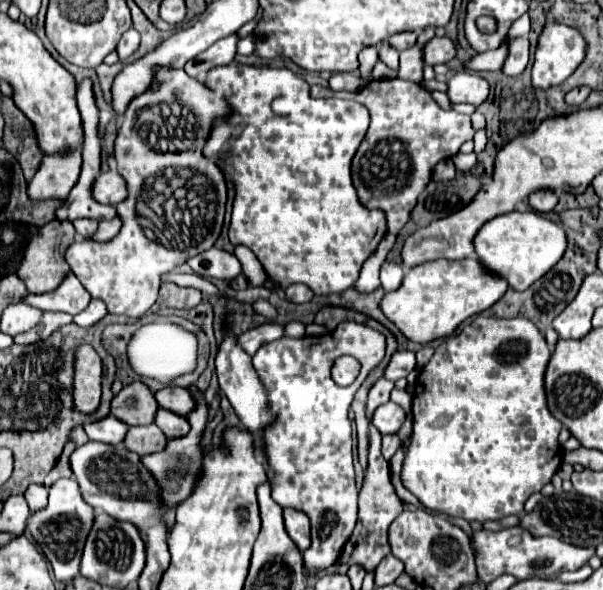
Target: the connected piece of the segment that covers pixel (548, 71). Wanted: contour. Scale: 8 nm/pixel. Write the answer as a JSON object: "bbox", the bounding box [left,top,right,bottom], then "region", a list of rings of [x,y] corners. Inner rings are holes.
{"bbox":[531,20,587,90],"region":[[[549,20],[541,30],[541,36],[539,36],[539,42],[535,48],[535,62],[533,62],[533,70],[531,70],[533,88],[547,90],[547,88],[563,84],[577,70],[577,66],[585,60],[585,52],[587,52],[587,42],[579,30],[575,30],[567,24]]]}

